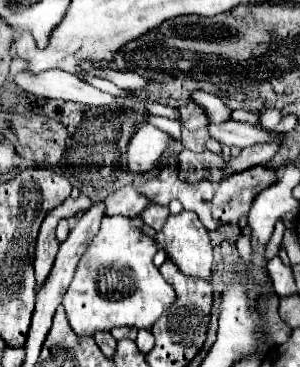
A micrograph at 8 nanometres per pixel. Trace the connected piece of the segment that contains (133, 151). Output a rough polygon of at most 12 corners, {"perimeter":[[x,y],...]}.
{"perimeter":[[140,126],[128,146],[128,170],[156,168],[170,134]]}

